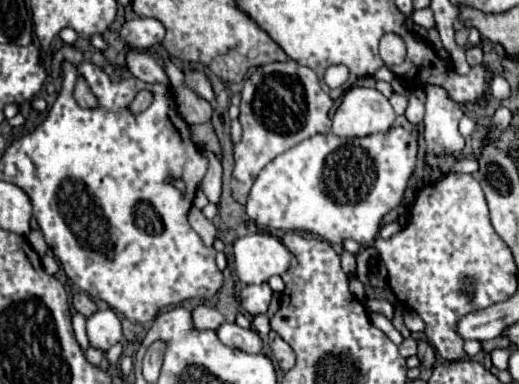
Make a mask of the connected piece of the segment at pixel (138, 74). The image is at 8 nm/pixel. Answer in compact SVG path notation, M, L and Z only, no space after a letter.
M127 52L125 56L127 60L127 68L131 70L131 74L143 82L149 82L149 84L155 84L155 82L163 82L163 84L169 84L169 78L165 76L165 70L163 66L149 54L145 52Z

